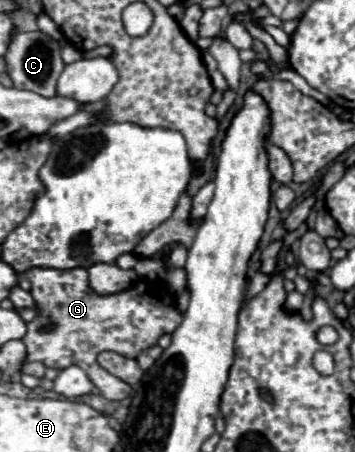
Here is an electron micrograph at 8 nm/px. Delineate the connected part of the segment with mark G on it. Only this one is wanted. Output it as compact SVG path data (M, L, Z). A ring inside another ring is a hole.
M32 267L26 271L26 277L32 283L30 293L34 295L38 309L36 317L26 325L28 331L22 337L26 345L26 361L40 361L54 369L78 365L86 371L100 393L112 401L126 399L132 389L128 383L120 381L98 365L98 353L114 351L134 359L140 351L154 347L162 335L174 333L182 321L182 313L176 307L174 297L166 293L168 301L164 301L162 295L156 293L146 281L138 281L134 287L114 295L98 295L90 289L88 273L82 267L74 267L74 271ZM48 323L52 323L54 329L42 331L42 327Z

